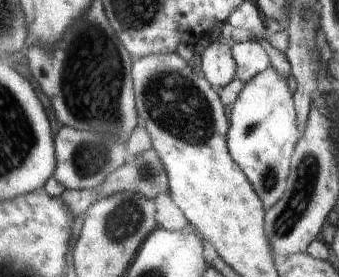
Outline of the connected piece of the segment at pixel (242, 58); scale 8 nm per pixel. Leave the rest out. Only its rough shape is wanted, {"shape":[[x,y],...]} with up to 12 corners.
{"shape":[[254,39],[235,43],[233,57],[244,84],[271,65]]}

